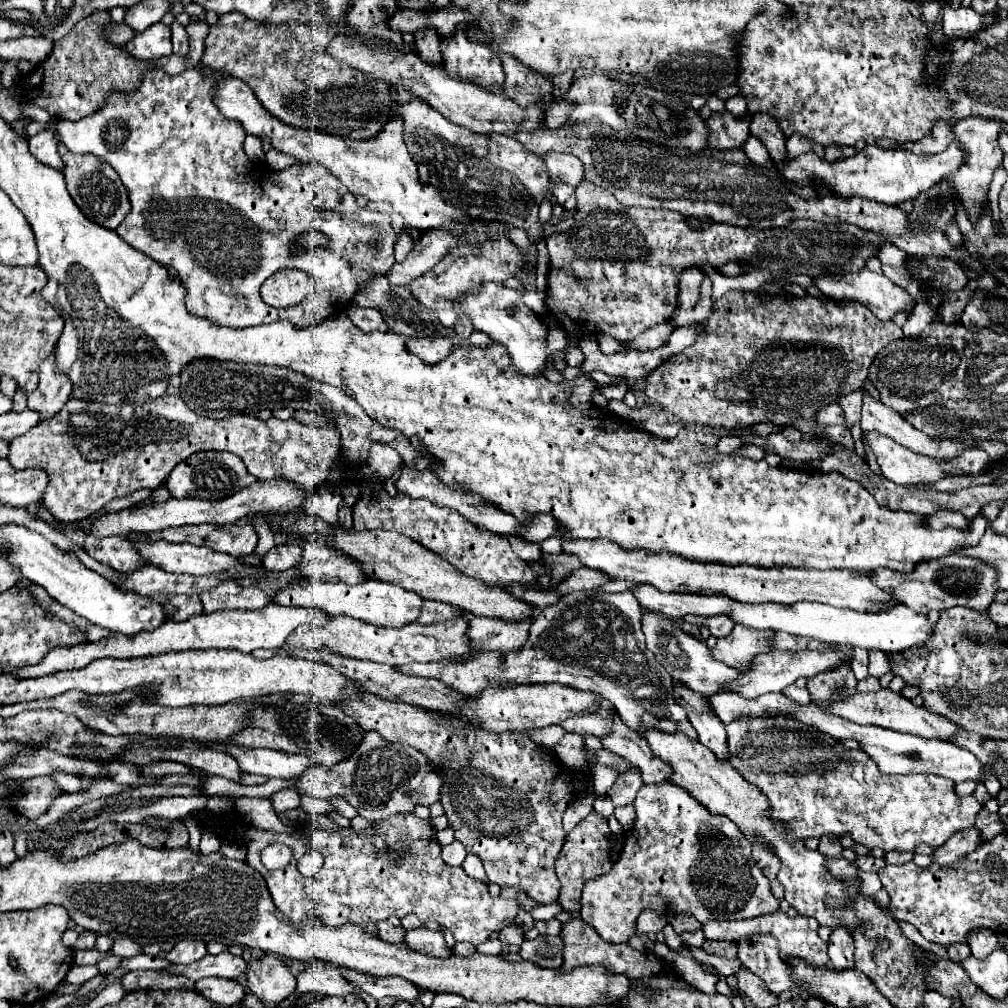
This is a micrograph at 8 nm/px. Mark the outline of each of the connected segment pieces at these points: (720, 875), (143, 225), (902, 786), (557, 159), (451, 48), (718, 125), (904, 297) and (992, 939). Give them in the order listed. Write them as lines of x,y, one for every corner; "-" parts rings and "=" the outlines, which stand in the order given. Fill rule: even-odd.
670,782
644,784
638,790
634,808
634,840
624,844
624,852
628,850
628,856
620,856
608,874
588,880
582,890
580,916
594,926
606,942
626,942
636,932
636,916
642,910
654,910
658,914
686,912
702,924
710,920
746,920
778,910
780,902
772,896
768,878
760,872
752,858
752,844
734,822
724,816
710,814
684,788
=
154,68
144,76
136,94
110,94
104,110
78,122
58,120
58,134
70,152
90,152
118,172
128,190
132,210
116,232
138,252
144,252
158,264
164,260
164,266
178,272
180,282
186,288
186,308
198,318
208,318
214,324
230,328
248,328
276,320
288,320
294,326
304,328
306,326
300,324
304,318
292,320
294,310
270,310
270,306
262,302
258,288
272,272
284,268
308,272
315,282
314,291
330,298
334,316
339,312
337,308
350,306
348,302
352,302
354,294
364,284
369,284
373,272
386,274
394,264
396,236
390,230
390,216
386,212
358,206
354,194
348,194
344,184
338,178
332,178
320,162
294,164
280,172
250,162
242,148
246,138
244,128
240,122
228,122
228,118
212,106
212,82
200,78
200,68
176,76
-
308,230
322,230
328,236
332,234
332,244
336,246
330,248
334,252
328,246
314,250
296,248
296,236
=
740,718
726,724
728,752
736,770
756,784
772,804
772,818
790,826
792,838
822,838
826,834
844,836
850,834
854,842
868,848
916,852
920,844
932,848
944,846
944,842
966,828
974,826
980,802
974,796
958,798
954,794
954,782
940,776
882,776
878,766
862,750
844,750
836,738
808,728
802,722
790,718
=
550,152
544,156
544,162
548,166
552,182
564,182
570,186
578,186
584,178
584,164
572,154
=
460,26
452,38
441,40
440,50
448,76
458,76
460,80
470,78
494,90
504,84
504,70
498,54
492,54
492,50
480,46
480,42
470,42
464,34
464,26
=
728,110
712,112
712,116
708,118
710,148
718,148
718,150
740,148
750,136
750,120
752,120
752,112
746,112
744,118
736,118
=
868,268
860,270
858,274
846,274
846,276
824,276
824,278
816,278
816,288
822,290
824,294
838,298
838,300
858,300
860,304
868,306
876,318
880,320
892,320
894,314
898,312
908,312
914,314
916,308
916,300
898,284
890,282
884,274
874,274
=
974,930
968,934
968,946
974,958
986,958
998,948
998,938
992,930

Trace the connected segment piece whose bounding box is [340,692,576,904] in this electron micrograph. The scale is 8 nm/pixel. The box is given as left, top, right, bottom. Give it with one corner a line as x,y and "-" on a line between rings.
364,692
362,702
342,702
340,706
366,732
374,730
390,742
414,746
430,760
448,758
448,764
444,766
442,806
446,810
450,826
456,832
456,840
464,844
466,852
480,856
490,882
502,888
504,886
522,888
538,904
558,902
560,880
556,878
554,862
560,854
560,846
564,844
562,814
574,797
575,774
564,775
560,772
558,764
554,764
548,750
534,744
530,736
524,732
492,734
490,730
454,726
440,712
424,710
422,706
412,706
404,702
388,702
386,698
376,698
374,694
368,692

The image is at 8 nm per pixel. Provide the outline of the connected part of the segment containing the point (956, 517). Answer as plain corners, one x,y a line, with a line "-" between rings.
938,510
936,514
926,516
926,526
928,528
938,528
938,530
944,530
948,526
956,528
956,530
968,530
970,520
964,518
962,514
956,514
954,510

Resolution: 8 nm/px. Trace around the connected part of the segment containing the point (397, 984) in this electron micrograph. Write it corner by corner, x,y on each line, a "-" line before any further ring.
322,962
324,966
334,966
340,970
340,974
352,982
354,986
358,986
360,990
364,990
366,994
370,994
372,998
380,1000
384,996
396,996
400,1000
408,1000
414,1002
418,998
418,988
412,986
412,982
404,980
404,978
396,978
396,976
388,976
388,978
372,978
372,976
364,976
356,970
344,970
344,966
336,966
336,964
328,964

